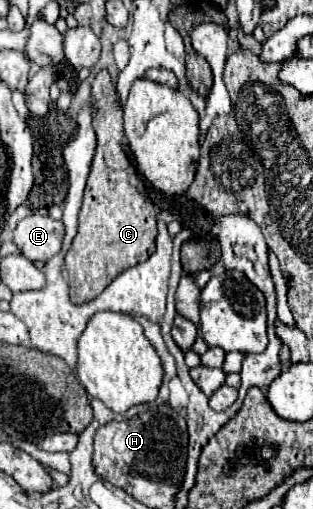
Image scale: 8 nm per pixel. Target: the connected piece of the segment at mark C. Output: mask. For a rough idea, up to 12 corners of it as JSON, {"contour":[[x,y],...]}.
{"contour":[[108,70],[92,82],[98,144],[64,260],[90,302],[144,262],[156,208],[124,152]]}

